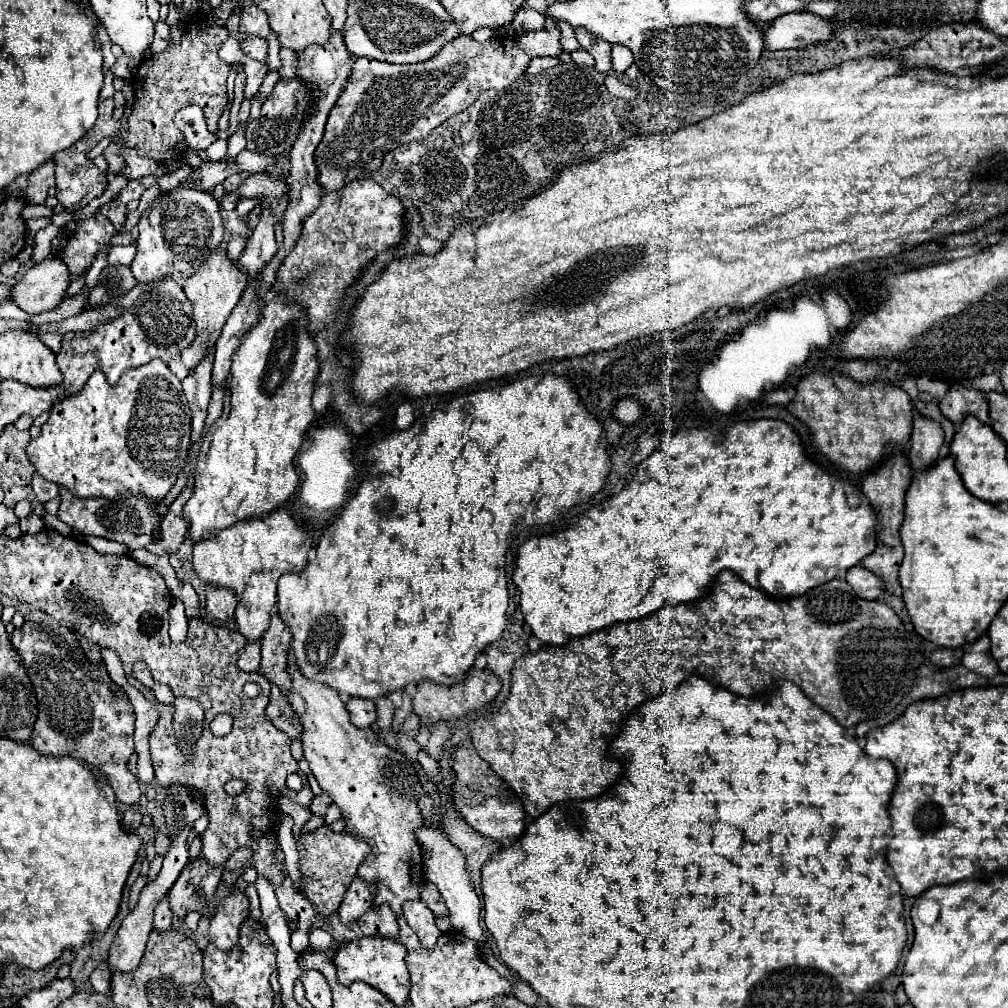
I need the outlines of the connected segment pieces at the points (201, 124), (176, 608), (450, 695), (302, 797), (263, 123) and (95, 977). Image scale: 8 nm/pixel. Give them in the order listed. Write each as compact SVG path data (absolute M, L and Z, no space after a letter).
M188 106L176 112L174 124L182 130L182 134L188 140L188 146L192 150L206 150L216 138L218 134L210 132L206 126L206 118L200 106Z
M176 598L170 608L170 638L174 642L182 642L186 636L186 628L188 628L188 618L184 614L184 604L182 600Z
M474 668L470 670L470 674L466 676L464 682L460 682L460 684L456 684L452 688L446 688L446 686L424 680L424 682L418 684L418 692L412 698L414 712L418 714L422 726L436 726L442 720L458 720L462 716L468 716L468 714L492 704L496 700L498 692L500 692L500 686L502 686L500 680L492 672L474 670Z
M300 774L300 776L302 776L302 782L304 782L302 790L300 790L300 792L292 792L292 790L282 788L282 794L284 794L284 796L288 796L288 798L290 798L292 802L296 802L296 804L306 804L308 796L312 796L312 794L308 792L308 778L306 778L306 774Z
M300 76L278 80L272 94L266 98L266 102L262 106L262 116L258 118L258 122L254 120L246 126L246 148L252 152L270 154L270 156L278 156L278 154L290 150L292 144L300 136L300 128L304 126L308 116L312 116L312 112L316 108L312 94L314 94L314 88L304 84L304 80Z
M104 962L92 972L90 976L90 982L94 986L94 990L102 996L110 996L110 976L108 976L108 970L104 968Z

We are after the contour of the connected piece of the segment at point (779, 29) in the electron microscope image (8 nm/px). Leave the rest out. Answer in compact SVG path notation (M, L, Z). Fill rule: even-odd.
M790 12L762 24L762 36L766 50L802 48L830 40L832 24L826 18L810 12Z

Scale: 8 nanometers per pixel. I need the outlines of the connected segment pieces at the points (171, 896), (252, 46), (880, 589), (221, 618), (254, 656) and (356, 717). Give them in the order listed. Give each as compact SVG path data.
M204 858L190 862L184 872L178 876L176 884L168 890L168 902L170 902L170 910L180 918L180 922L184 922L188 912L198 912L202 916L210 914L210 906L216 906L216 888L220 884L220 876L222 876L222 868L210 868L208 862Z
M248 36L246 42L240 46L242 52L252 58L252 60L260 60L264 62L266 56L268 56L268 42L264 38L258 38L258 36Z
M856 564L854 568L848 570L846 582L854 588L858 596L864 596L866 600L876 600L878 596L884 594L884 580L874 572L866 570L862 564Z
M206 588L206 614L218 624L234 618L236 602L236 596L224 588Z
M250 642L250 644L246 644L246 648L240 650L238 668L244 672L260 670L260 642Z
M350 698L346 702L346 708L350 712L352 724L356 728L370 728L376 722L376 708L372 700L360 700L360 698Z

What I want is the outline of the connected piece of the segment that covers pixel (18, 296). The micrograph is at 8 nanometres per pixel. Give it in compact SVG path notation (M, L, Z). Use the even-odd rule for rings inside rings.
M50 254L24 274L24 278L12 288L12 298L24 312L40 314L54 310L68 288L68 266L58 254Z

